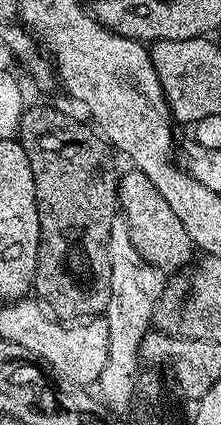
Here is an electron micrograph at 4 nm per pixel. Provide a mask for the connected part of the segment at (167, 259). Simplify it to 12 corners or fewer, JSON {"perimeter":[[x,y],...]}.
{"perimeter":[[123,179],[118,207],[153,268],[185,269],[196,249],[150,180]]}

